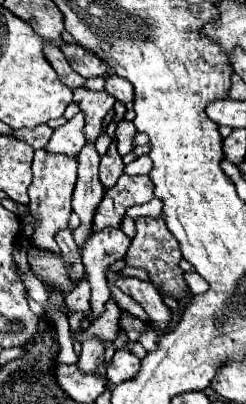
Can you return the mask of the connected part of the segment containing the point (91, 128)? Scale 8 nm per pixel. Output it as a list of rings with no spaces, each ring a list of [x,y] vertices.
[[[86,87],[72,89],[72,93],[74,93],[76,105],[80,107],[80,111],[86,117],[86,127],[84,127],[86,139],[88,141],[96,141],[100,131],[102,131],[100,123],[102,123],[104,115],[114,107],[116,99],[110,93],[106,93],[106,91],[90,91]]]

